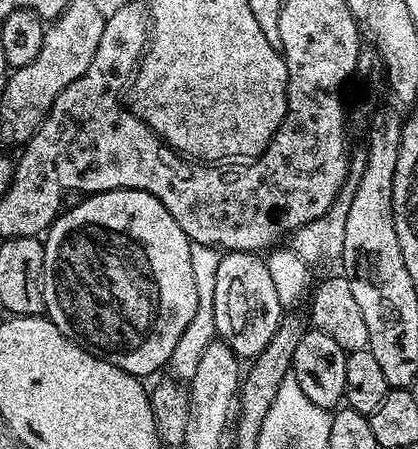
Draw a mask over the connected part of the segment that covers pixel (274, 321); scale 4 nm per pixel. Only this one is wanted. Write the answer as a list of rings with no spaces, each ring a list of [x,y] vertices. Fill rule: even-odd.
[[[231,250],[222,254],[216,268],[214,293],[215,331],[242,360],[253,360],[272,340],[284,317],[284,307],[277,299],[275,285],[268,274],[265,257],[248,250]]]

